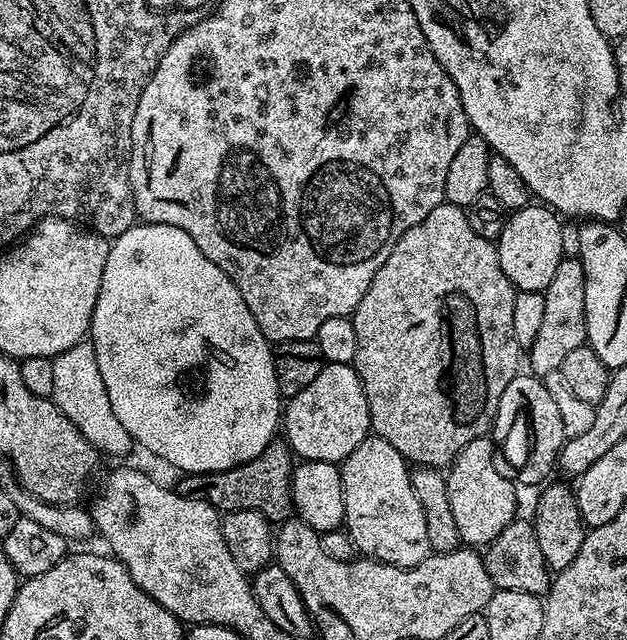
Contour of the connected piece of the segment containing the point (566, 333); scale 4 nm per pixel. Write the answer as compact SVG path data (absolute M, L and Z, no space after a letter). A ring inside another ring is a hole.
M563 257L552 276L552 284L544 291L544 325L534 345L529 347L529 369L535 375L545 376L553 370L561 370L568 352L587 345L586 317L584 316L584 268L578 258Z

